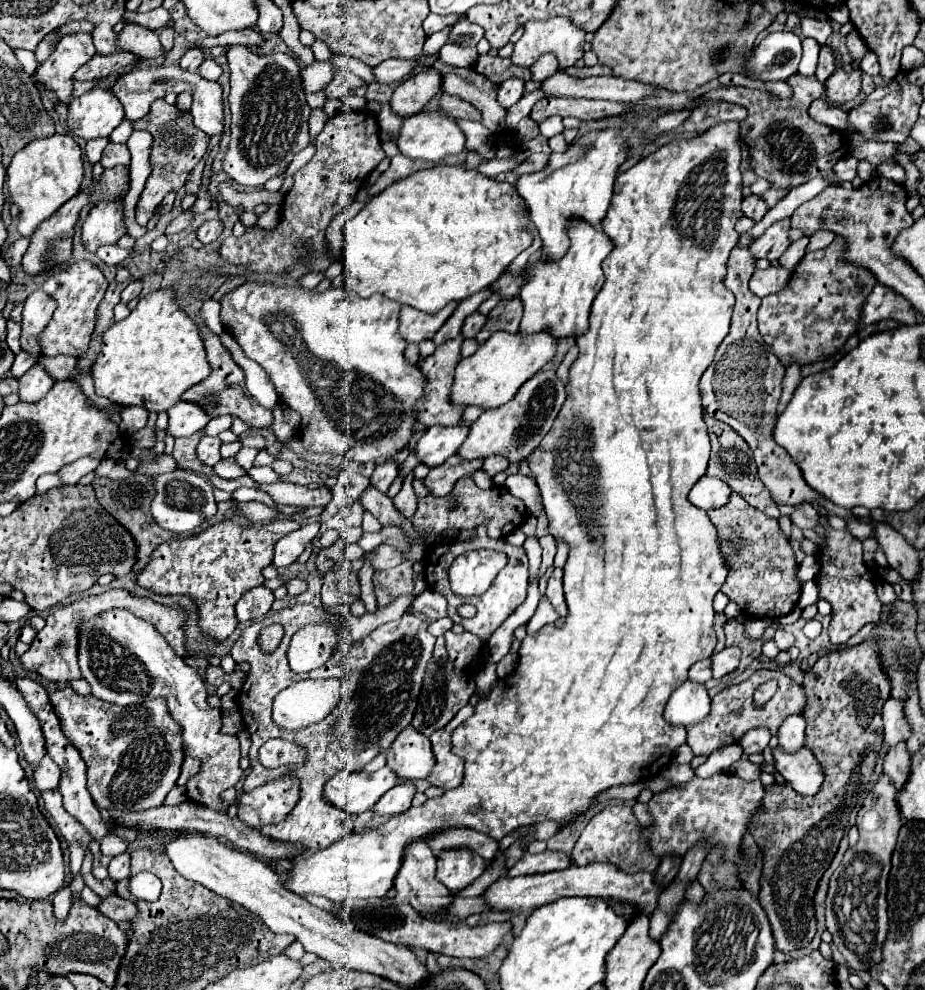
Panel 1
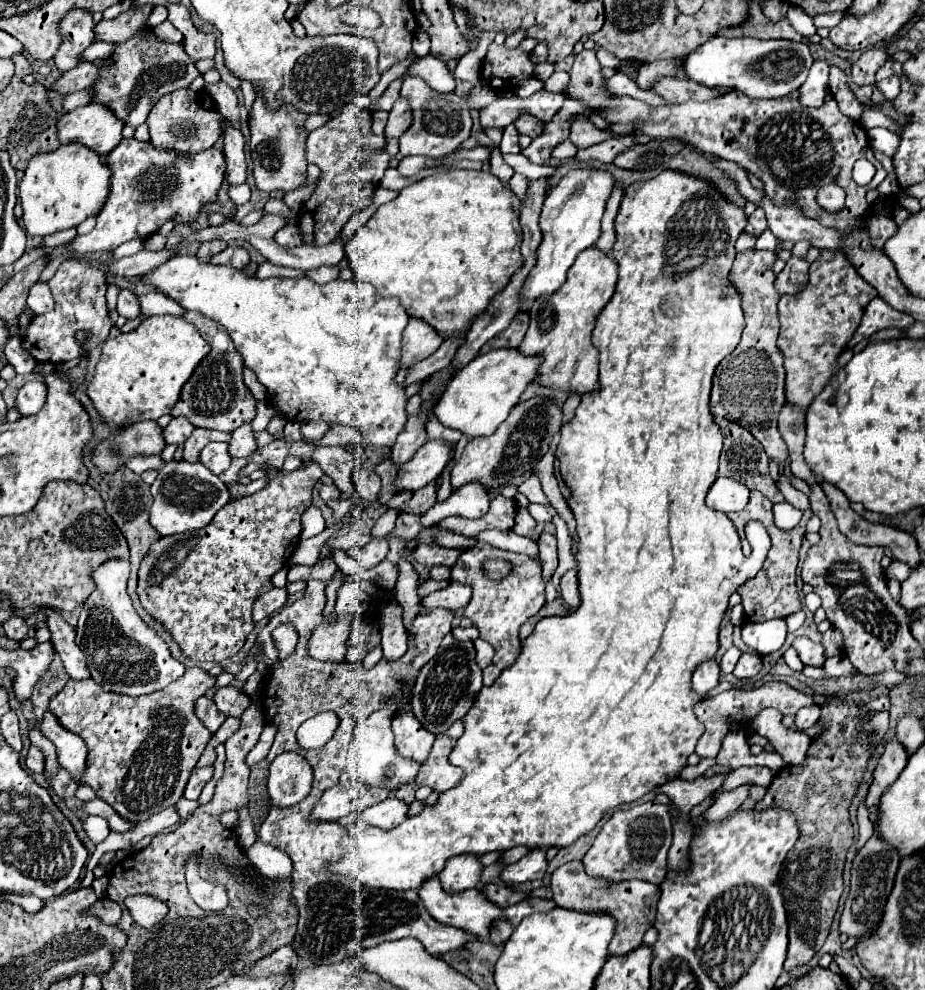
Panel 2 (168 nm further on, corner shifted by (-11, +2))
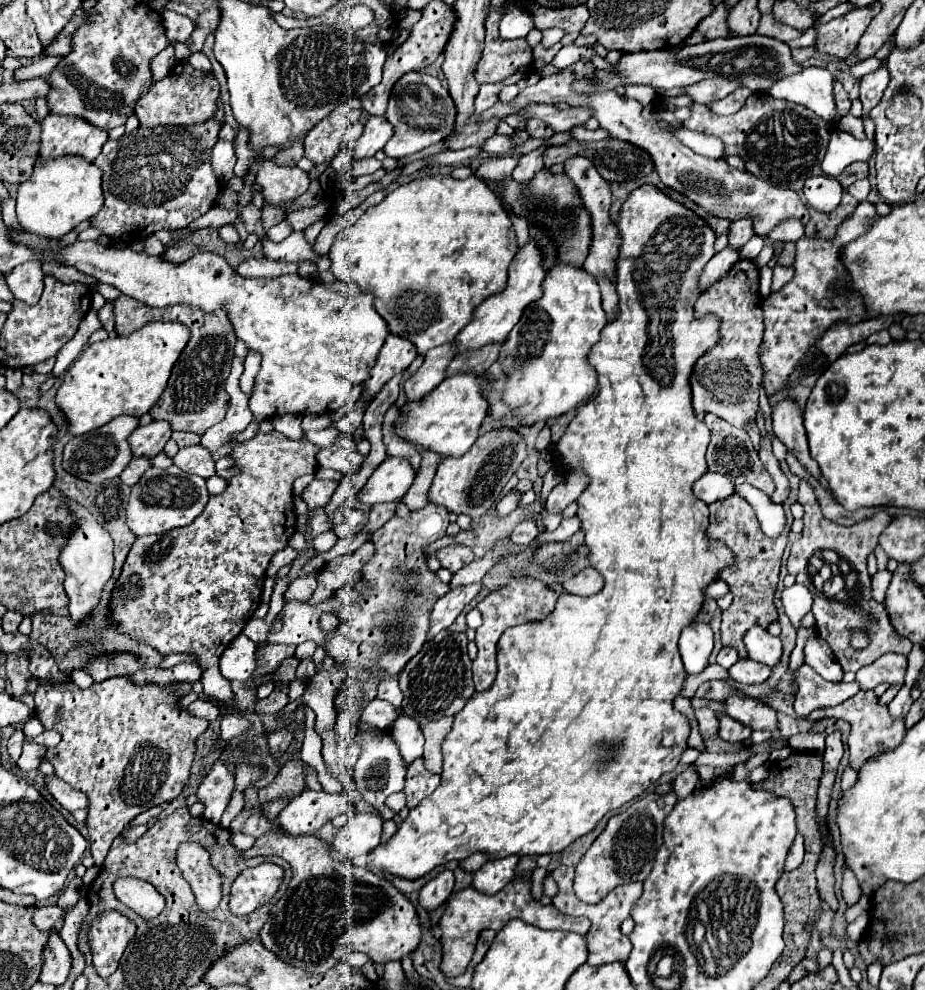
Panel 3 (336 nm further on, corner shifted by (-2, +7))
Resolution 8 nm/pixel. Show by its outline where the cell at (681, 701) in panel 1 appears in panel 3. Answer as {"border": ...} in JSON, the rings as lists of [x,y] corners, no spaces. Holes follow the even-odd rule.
{"border":[[[695,619],[687,627],[683,627],[683,633],[679,637],[679,653],[685,671],[689,675],[701,673],[707,667],[711,651],[713,651],[713,631],[709,623]]]}

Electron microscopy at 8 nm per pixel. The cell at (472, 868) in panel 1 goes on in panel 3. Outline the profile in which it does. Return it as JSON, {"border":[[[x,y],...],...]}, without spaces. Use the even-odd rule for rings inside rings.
{"border":[[[453,871],[439,873],[435,879],[425,883],[423,889],[419,891],[419,905],[425,907],[427,911],[437,909],[439,905],[443,905],[449,899],[449,895],[453,891],[453,883],[455,883]]]}

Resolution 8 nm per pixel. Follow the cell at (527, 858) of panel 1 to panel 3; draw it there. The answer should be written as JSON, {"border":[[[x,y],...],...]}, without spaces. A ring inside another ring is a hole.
{"border":[[[515,855],[505,857],[505,859],[487,861],[479,871],[473,873],[471,887],[477,889],[479,893],[485,893],[485,895],[497,893],[499,889],[503,889],[511,881],[515,867],[517,867],[517,861],[519,861],[519,857],[515,857]]]}

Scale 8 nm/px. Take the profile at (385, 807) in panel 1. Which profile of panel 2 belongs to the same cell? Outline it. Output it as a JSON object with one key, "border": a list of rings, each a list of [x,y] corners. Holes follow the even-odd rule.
{"border":[[[392,796],[392,798],[386,798],[386,800],[370,806],[368,810],[364,810],[362,818],[370,826],[380,826],[384,830],[390,830],[406,820],[408,810],[410,810],[410,806],[404,800],[398,800],[396,796]]]}

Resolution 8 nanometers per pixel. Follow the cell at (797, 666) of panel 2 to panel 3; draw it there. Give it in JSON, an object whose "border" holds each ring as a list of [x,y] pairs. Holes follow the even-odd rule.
{"border":[[[803,665],[797,671],[797,683],[799,683],[799,691],[795,695],[795,713],[799,717],[807,717],[813,709],[819,707],[839,705],[861,689],[857,681],[831,685],[829,681],[823,681],[823,677],[817,675],[809,665]]]}

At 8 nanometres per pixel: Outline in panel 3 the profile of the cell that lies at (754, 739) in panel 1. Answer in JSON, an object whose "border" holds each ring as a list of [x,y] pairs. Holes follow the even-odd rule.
{"border":[[[861,689],[855,697],[847,699],[845,703],[834,707],[816,709],[807,716],[807,719],[815,722],[819,719],[832,717],[843,719],[843,721],[847,721],[851,725],[851,733],[849,733],[851,759],[849,761],[851,761],[851,767],[857,769],[857,771],[859,771],[859,765],[863,765],[863,761],[867,761],[869,757],[875,757],[875,755],[879,755],[879,753],[883,753],[887,749],[897,747],[903,741],[905,733],[907,733],[903,719],[901,717],[891,717],[889,709],[879,705],[879,699],[877,699],[877,695],[873,691],[863,691]]]}

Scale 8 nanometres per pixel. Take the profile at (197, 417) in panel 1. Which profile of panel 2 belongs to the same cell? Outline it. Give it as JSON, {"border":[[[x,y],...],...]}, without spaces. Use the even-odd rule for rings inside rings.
{"border":[[[178,416],[164,428],[164,440],[166,440],[166,444],[178,446],[178,444],[184,444],[192,432],[194,432],[194,424],[188,418]]]}

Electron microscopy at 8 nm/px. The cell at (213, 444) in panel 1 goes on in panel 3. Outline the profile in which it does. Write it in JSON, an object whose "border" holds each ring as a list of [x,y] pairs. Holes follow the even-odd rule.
{"border":[[[199,445],[179,449],[173,457],[173,465],[183,469],[185,473],[195,473],[203,479],[209,479],[215,475],[215,463],[211,459],[211,453]]]}

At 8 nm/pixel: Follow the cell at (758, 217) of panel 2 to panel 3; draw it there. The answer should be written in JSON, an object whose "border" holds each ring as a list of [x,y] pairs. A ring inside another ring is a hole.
{"border":[[[747,219],[733,221],[729,225],[729,247],[739,251],[753,235],[755,235],[755,231],[751,229],[751,221],[747,221]]]}

